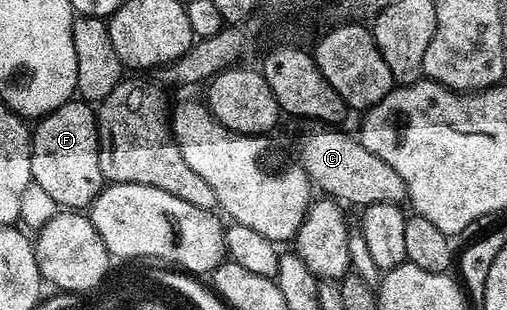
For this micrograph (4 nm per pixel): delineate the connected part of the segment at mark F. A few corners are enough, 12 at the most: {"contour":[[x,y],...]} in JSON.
{"contour":[[81,99],[33,126],[33,184],[66,211],[104,187],[98,119]]}

